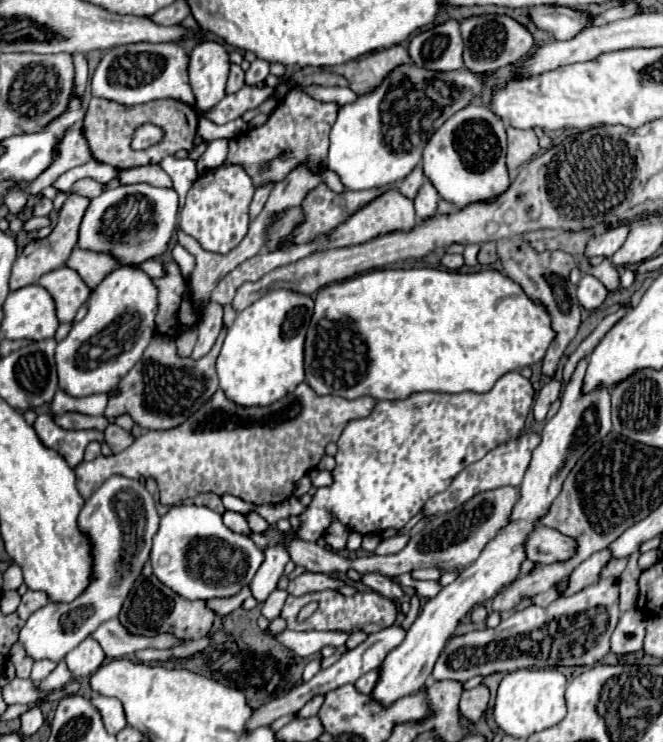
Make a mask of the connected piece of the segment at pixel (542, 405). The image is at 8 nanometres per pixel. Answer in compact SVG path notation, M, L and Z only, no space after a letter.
M551 378L551 380L539 390L539 394L537 394L537 398L535 398L535 406L533 406L533 416L535 416L535 420L545 420L549 406L561 396L561 386L563 386L563 384L561 384L557 378Z

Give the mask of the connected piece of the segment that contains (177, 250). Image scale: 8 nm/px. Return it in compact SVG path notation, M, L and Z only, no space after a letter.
M175 244L171 252L173 252L173 258L175 258L175 262L177 262L183 278L189 280L189 276L193 274L193 268L195 268L195 256L189 254L189 252L187 252L183 246L179 246L179 244Z

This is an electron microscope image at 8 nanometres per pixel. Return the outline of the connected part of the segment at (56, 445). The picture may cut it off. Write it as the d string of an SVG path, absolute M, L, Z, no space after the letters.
M39 414L33 428L43 444L57 450L71 468L77 468L83 462L83 452L89 442L103 442L101 430L63 430L49 414Z

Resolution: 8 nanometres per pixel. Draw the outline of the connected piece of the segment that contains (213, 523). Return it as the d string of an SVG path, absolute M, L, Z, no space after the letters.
M195 504L173 506L159 522L159 532L153 538L151 564L155 576L173 592L187 600L229 598L251 584L265 554L255 542L229 530L221 514Z

